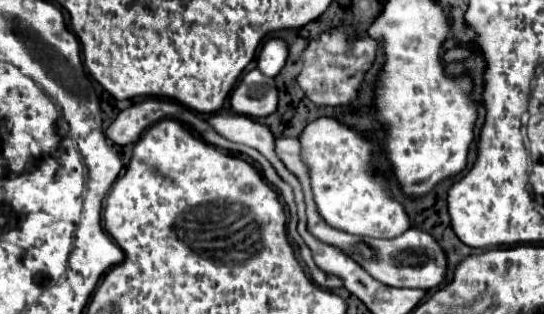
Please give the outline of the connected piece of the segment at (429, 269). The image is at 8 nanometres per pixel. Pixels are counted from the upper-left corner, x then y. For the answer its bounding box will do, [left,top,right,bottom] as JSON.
[304,194,446,290]

